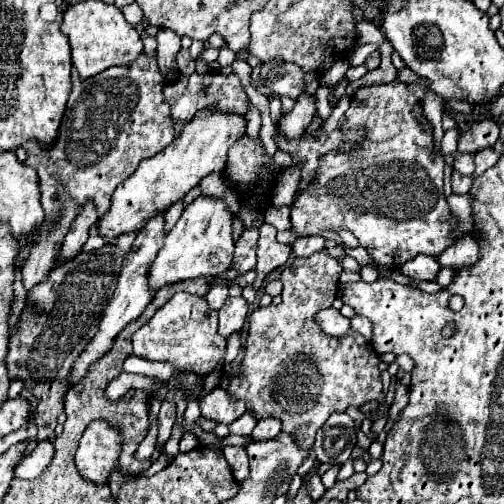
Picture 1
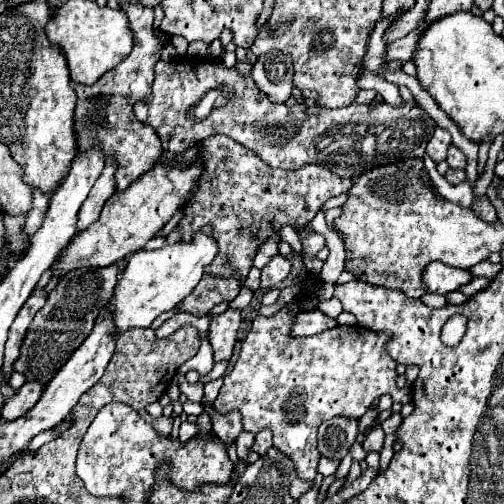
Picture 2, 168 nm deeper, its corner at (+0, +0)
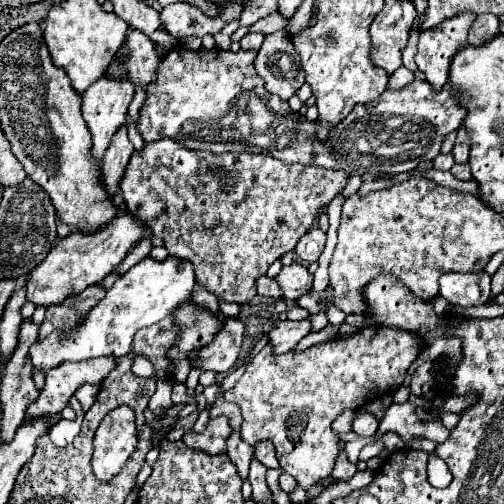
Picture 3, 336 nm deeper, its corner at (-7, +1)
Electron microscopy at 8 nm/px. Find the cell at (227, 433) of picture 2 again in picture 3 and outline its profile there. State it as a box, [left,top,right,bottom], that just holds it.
[227,432,253,480]

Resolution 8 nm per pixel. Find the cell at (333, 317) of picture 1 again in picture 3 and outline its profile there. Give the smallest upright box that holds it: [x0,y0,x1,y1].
[269,320,311,354]

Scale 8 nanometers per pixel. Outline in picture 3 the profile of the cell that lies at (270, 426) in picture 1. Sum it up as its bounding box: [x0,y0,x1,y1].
[255,442,279,468]

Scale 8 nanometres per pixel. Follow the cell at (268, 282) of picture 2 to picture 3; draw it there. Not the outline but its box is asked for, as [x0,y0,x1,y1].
[277,262,313,300]

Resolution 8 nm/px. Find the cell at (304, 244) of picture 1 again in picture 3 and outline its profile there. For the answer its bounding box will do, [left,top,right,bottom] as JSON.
[295,228,325,262]

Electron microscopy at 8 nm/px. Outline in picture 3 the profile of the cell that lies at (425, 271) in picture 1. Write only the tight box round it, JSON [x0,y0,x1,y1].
[441,272,491,306]

